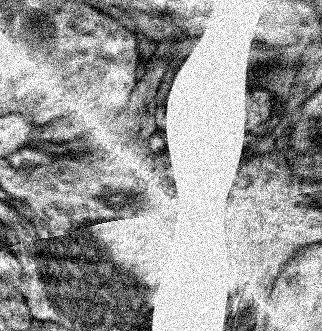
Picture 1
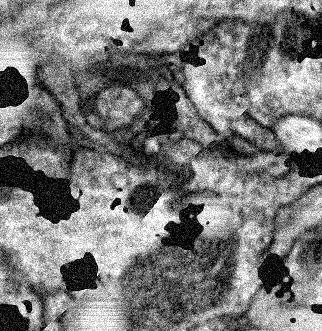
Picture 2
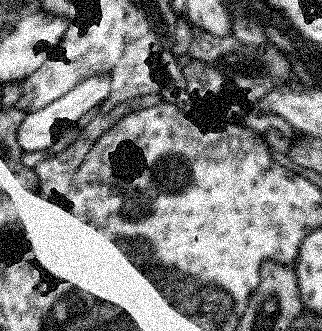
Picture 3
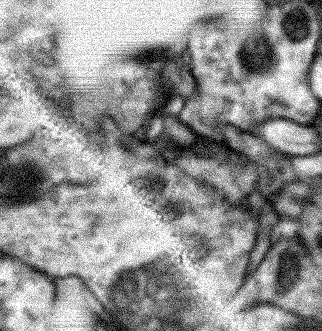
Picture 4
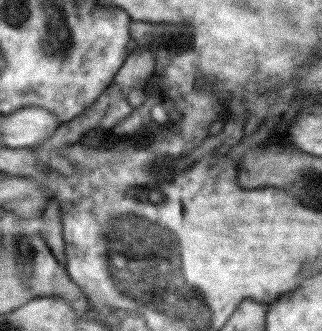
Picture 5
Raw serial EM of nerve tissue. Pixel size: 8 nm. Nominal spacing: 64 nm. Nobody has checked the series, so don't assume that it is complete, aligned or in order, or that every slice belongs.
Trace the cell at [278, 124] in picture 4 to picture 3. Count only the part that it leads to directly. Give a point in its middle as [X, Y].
[39, 130]

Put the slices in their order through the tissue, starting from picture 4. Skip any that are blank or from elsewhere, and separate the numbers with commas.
4, 5, 2, 1, 3

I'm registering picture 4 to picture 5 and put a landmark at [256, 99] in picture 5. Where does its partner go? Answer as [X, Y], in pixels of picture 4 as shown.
[55, 71]

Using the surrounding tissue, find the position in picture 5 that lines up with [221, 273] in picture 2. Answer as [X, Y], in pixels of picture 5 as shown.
[113, 266]

